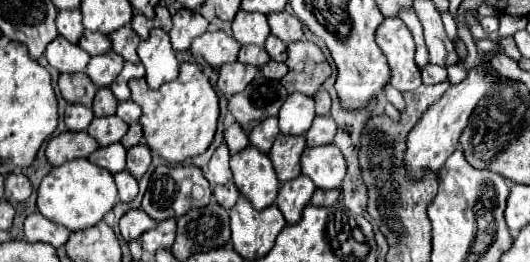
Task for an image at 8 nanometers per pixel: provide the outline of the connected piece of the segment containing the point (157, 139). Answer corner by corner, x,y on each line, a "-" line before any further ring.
183,62
177,80
163,84
159,90
151,90
145,78
133,78
129,82
131,100
143,108
139,118
147,146
169,162
183,162
187,158
203,154
217,130
219,102
209,78
193,62

